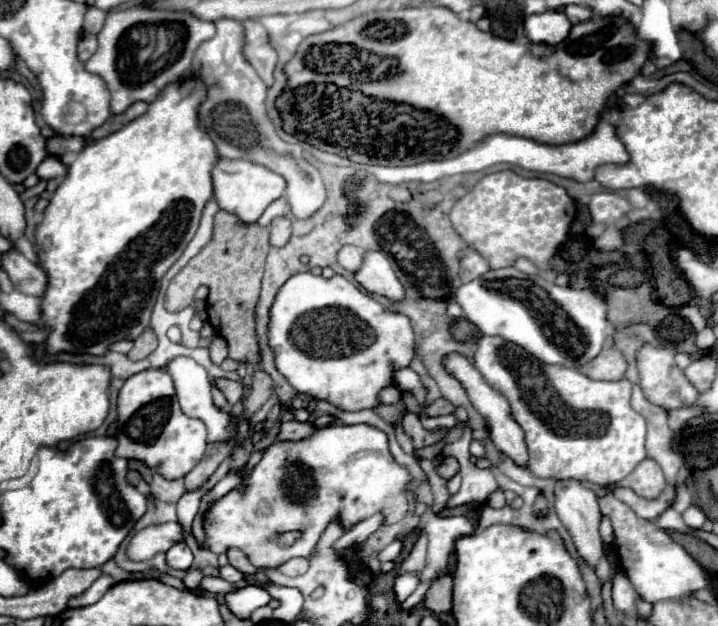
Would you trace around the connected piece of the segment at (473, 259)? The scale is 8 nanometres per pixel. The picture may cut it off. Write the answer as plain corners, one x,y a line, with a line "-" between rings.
467,252
461,260
461,270
459,270
459,276
463,282
471,282
479,276
483,276
485,272
489,270
489,264
487,260
483,260
477,252

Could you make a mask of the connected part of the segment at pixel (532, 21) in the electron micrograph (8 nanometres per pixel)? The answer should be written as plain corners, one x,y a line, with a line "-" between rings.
549,10
525,18
525,34
533,44
557,46
569,36
569,32
571,32
571,22
563,12

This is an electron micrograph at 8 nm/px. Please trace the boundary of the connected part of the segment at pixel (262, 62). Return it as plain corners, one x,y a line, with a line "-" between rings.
245,20
243,28
247,32
247,48
245,48
247,60
257,70
261,80
267,86
273,86
275,82
273,72
277,68
277,52
269,42
267,30
257,20

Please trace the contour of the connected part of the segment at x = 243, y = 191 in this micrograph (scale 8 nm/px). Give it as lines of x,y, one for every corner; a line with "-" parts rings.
221,158
219,164
215,166
213,180
215,180
215,200
221,206
221,210
235,214
239,220
243,220
247,224
257,222
259,216
265,212
265,208
271,202
275,202
277,198
283,198
285,190
287,190
287,182
283,176
271,172
269,168
257,166
249,160

